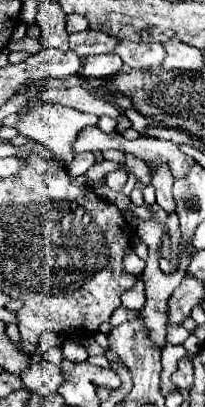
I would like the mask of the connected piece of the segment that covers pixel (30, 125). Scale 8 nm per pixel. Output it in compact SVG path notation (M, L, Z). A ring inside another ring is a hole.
M30 91L30 111L22 115L20 123L16 125L16 129L30 137L32 141L36 143L42 143L44 147L52 149L54 155L62 161L62 163L72 163L72 159L76 157L74 151L72 151L72 145L76 143L80 131L86 127L86 125L96 125L98 123L98 117L92 115L92 113L82 113L82 111L76 111L72 107L64 107L64 105L58 105L58 103L36 103L36 95L38 91Z

